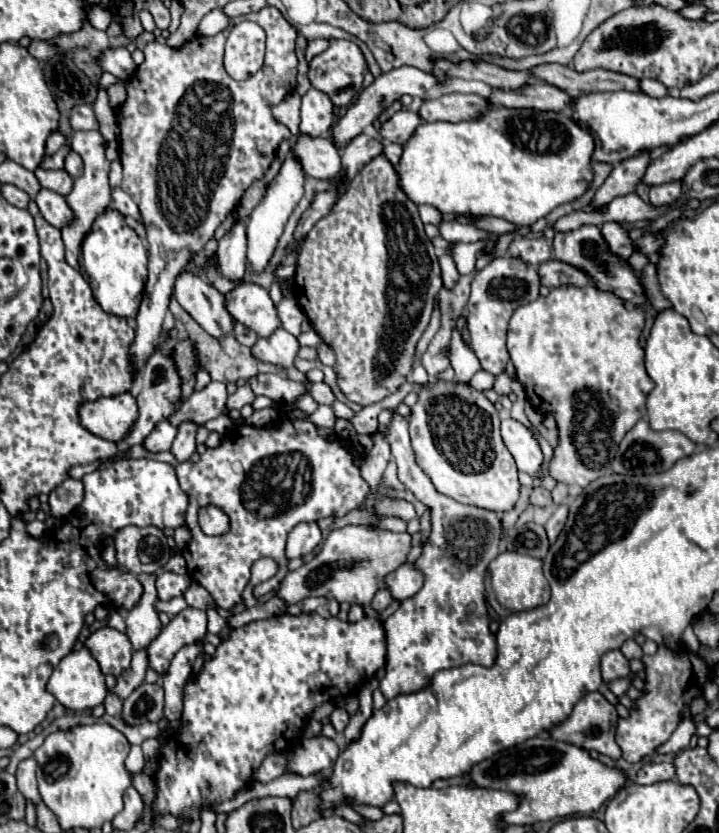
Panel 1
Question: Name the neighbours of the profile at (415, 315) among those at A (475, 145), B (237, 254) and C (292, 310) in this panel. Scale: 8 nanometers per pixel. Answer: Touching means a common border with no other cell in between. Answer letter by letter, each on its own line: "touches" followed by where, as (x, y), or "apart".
A: touches (401, 188)
B: apart
C: touches (300, 307)

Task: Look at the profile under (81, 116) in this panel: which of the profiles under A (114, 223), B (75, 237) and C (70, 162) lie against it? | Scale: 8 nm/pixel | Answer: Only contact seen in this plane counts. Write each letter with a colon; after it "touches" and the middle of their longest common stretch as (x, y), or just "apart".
A: apart
B: touches (84, 130)
C: apart

